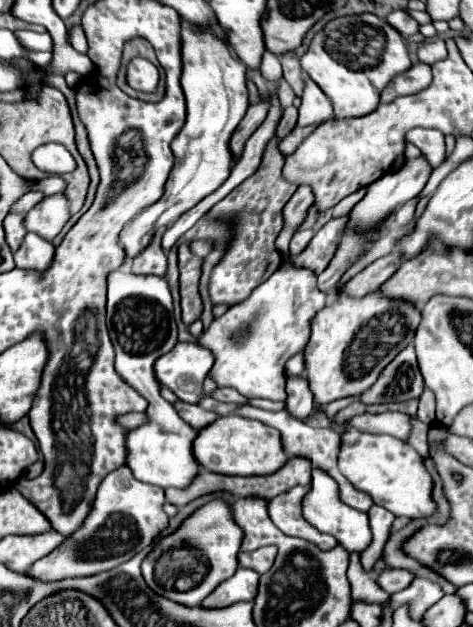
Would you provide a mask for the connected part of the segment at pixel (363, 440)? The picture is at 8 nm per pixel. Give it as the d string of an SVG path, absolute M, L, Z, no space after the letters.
M346 426L338 454L338 468L358 490L370 494L378 506L384 506L394 516L426 518L436 510L436 504L430 496L432 478L426 472L422 458L414 448L394 436L364 434Z

